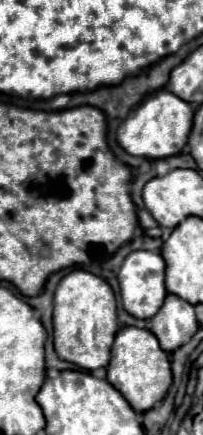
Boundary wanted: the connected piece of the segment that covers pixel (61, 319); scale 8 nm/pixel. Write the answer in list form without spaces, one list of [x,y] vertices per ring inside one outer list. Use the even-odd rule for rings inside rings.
[[[74,269],[62,277],[54,293],[54,349],[58,357],[84,371],[106,367],[116,331],[118,317],[112,287],[102,277],[82,269]]]

